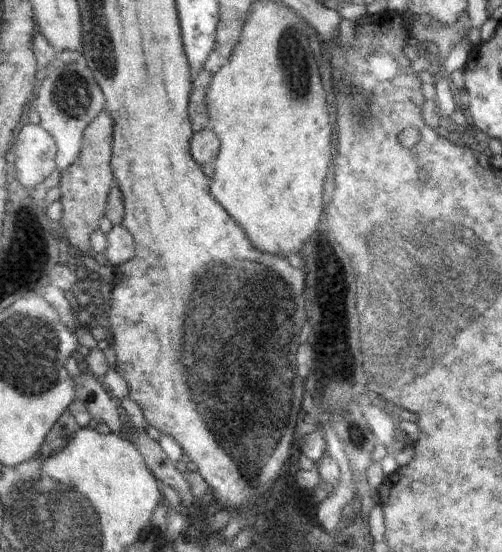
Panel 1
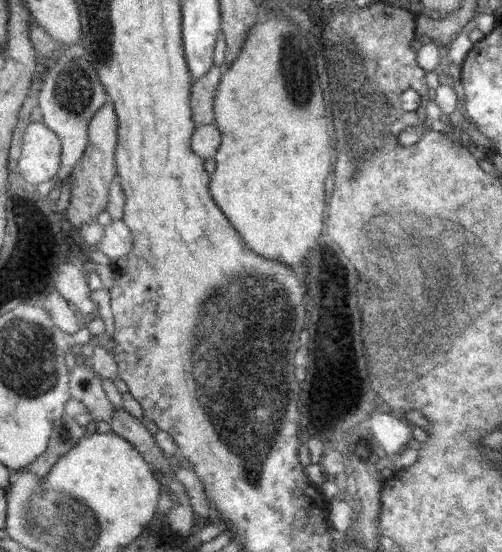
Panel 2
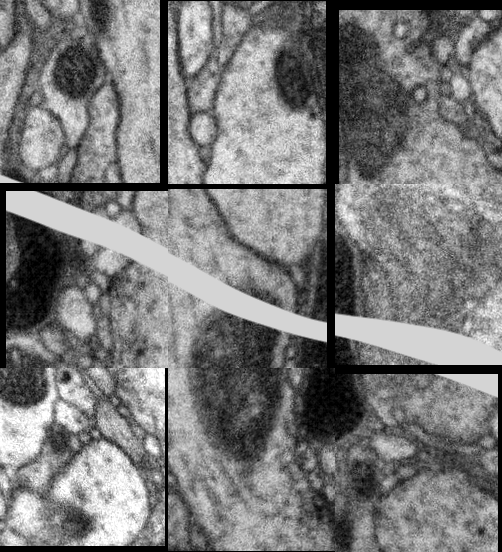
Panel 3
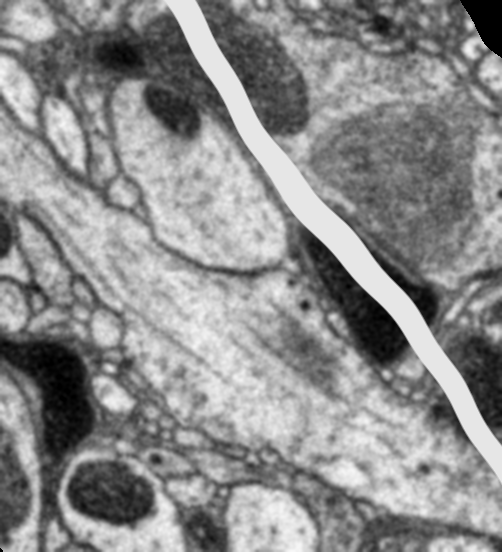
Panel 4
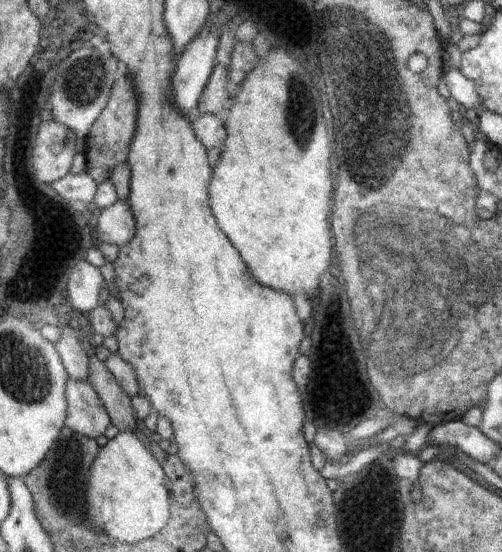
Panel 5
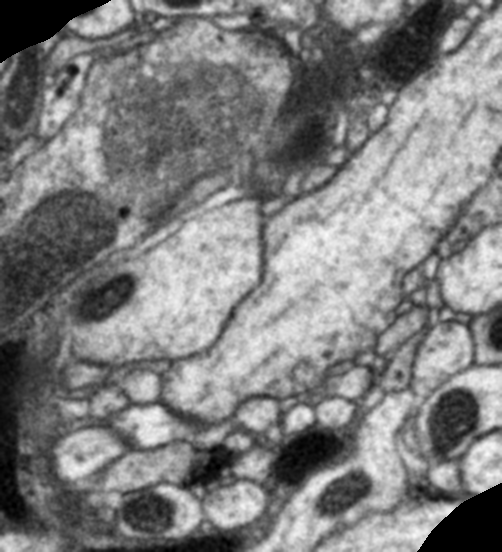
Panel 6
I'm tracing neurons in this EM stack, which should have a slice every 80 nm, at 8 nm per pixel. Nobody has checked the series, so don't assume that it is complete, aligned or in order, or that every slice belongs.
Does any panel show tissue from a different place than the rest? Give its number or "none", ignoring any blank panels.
none

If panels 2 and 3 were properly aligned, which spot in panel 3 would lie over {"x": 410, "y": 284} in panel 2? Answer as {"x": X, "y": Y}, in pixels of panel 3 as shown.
{"x": 416, "y": 264}

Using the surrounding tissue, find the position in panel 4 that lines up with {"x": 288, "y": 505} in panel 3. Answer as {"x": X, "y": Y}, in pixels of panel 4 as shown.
{"x": 410, "y": 431}

